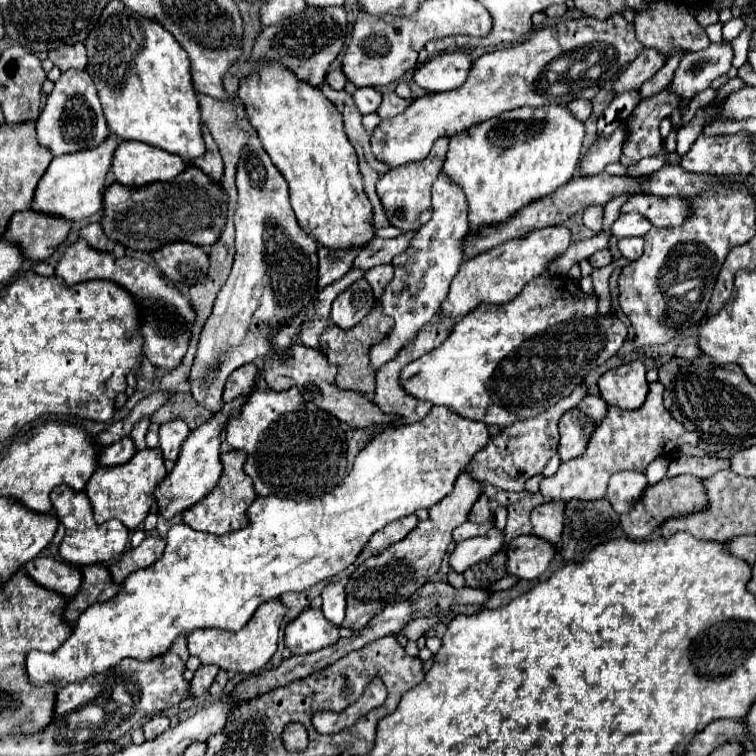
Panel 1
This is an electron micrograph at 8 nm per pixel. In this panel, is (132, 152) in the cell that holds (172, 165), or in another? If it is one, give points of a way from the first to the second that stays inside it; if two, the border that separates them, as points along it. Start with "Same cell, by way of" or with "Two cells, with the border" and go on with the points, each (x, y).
Same cell, by way of (152, 155)

